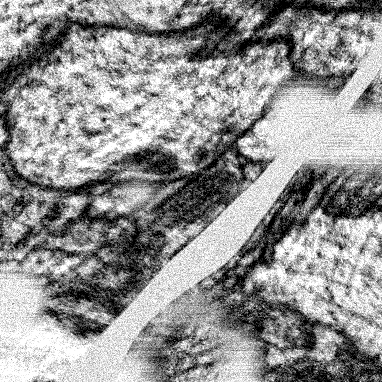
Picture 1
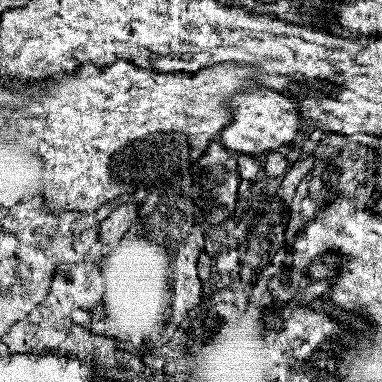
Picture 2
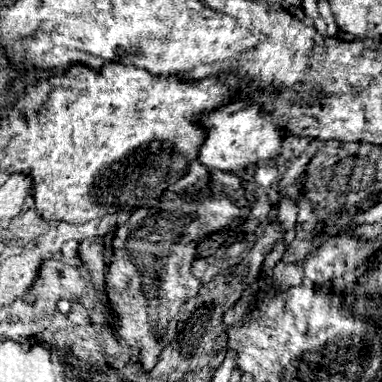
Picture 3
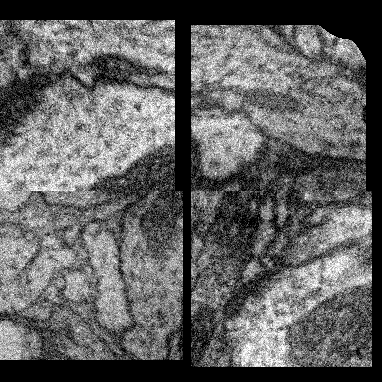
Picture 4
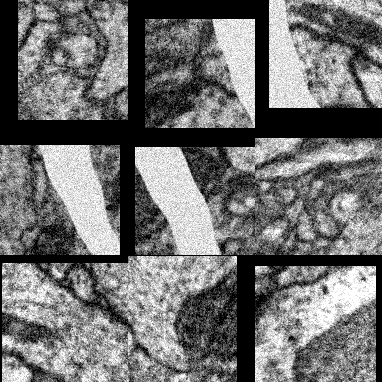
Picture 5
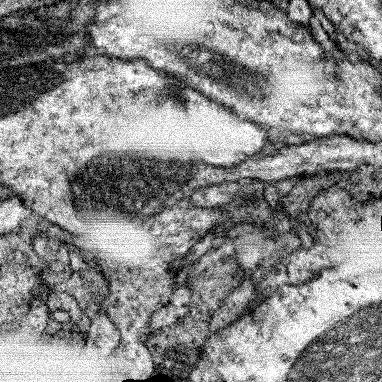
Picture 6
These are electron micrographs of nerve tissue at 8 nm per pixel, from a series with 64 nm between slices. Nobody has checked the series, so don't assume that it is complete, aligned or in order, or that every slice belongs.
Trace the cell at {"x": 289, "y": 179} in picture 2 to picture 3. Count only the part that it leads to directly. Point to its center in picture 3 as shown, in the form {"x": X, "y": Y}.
{"x": 288, "y": 213}

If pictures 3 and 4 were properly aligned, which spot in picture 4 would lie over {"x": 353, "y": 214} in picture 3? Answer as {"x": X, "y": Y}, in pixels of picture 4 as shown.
{"x": 351, "y": 197}

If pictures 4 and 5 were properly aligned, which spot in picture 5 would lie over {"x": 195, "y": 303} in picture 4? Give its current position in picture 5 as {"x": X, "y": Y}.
{"x": 49, "y": 201}

